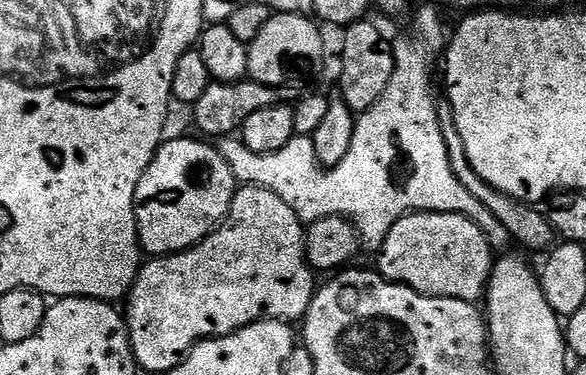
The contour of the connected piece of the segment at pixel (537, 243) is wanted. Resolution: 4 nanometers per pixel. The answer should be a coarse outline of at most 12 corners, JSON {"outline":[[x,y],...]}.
{"outline":[[448,101],[437,116],[451,172],[525,250],[552,250],[548,213],[471,168]]}

